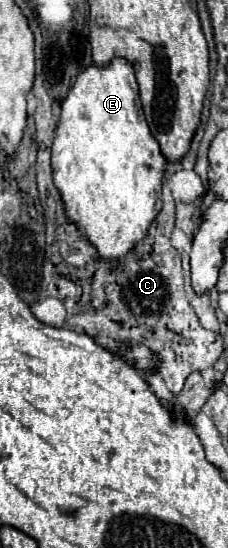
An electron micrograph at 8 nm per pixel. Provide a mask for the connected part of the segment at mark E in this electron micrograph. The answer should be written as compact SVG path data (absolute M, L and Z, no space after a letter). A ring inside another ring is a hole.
M115 58L103 68L95 64L85 68L61 104L61 120L51 152L51 170L53 184L65 204L65 216L97 250L101 260L111 262L125 258L125 254L129 254L135 244L147 236L149 224L161 212L161 184L165 164L167 160L151 136L145 114L141 110L133 66L123 58Z

